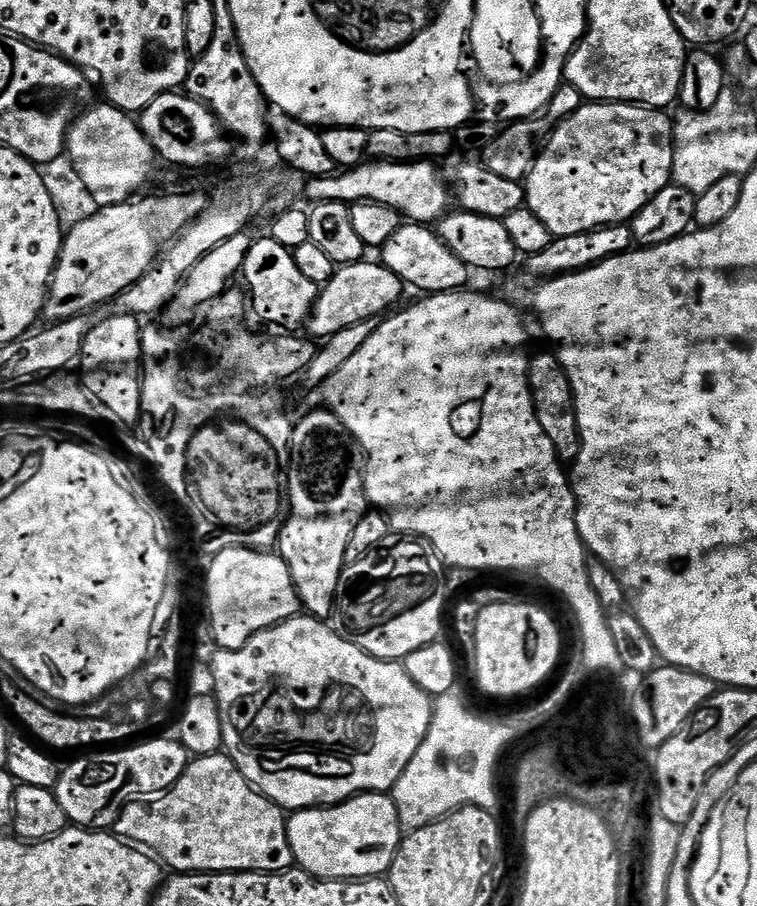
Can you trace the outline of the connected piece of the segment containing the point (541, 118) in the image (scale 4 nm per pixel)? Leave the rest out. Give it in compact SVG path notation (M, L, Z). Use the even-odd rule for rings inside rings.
M567 82L561 84L558 94L550 98L544 111L532 116L528 120L514 120L507 126L501 127L498 138L490 142L490 146L482 149L482 163L490 170L490 174L498 174L502 178L523 181L527 177L528 171L532 169L532 164L540 154L540 149L548 143L548 138L553 130L561 124L570 114L577 112L585 103L582 93L573 84Z

